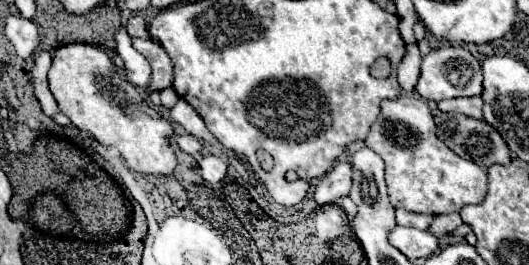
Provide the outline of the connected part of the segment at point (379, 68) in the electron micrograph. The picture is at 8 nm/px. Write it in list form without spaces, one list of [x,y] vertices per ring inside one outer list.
[[[379,58],[379,62],[375,62],[375,64],[371,66],[371,74],[373,74],[375,78],[387,78],[387,76],[391,74],[389,62],[387,62],[385,58]]]

